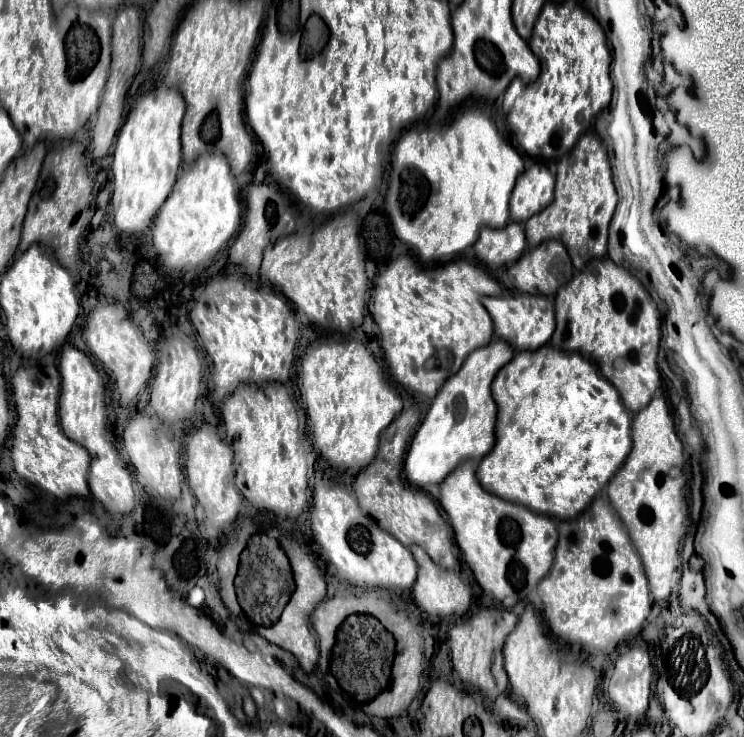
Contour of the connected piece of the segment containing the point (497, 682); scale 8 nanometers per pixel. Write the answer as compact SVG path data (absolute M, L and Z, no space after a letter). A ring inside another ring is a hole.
M485 608L481 612L477 612L475 616L467 618L467 620L459 620L457 624L453 624L453 628L449 630L449 646L451 646L451 662L455 672L459 674L459 678L467 684L477 686L479 690L483 690L487 694L487 698L491 702L495 702L495 698L499 694L503 694L507 690L507 674L503 668L503 644L505 638L511 634L511 630L517 624L517 616L509 610L497 610L497 608Z

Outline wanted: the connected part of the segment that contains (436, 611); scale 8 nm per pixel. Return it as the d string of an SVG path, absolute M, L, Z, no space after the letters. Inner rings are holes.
M411 546L409 548L417 566L419 566L419 572L417 572L417 580L415 580L415 586L413 586L413 598L415 598L415 604L427 612L429 616L463 616L467 610L469 610L469 604L471 604L471 588L469 584L465 584L457 572L453 570L445 570L441 566L437 566L429 556L427 552L421 548L421 546Z

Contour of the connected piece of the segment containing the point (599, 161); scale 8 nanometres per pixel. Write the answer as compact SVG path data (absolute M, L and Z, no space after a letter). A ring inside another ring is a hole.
M583 134L573 150L565 154L557 164L557 186L553 204L525 222L529 248L535 248L547 240L557 240L567 248L573 266L581 270L589 260L603 258L607 254L609 222L613 218L615 206L617 192L611 180L607 150L595 134Z

